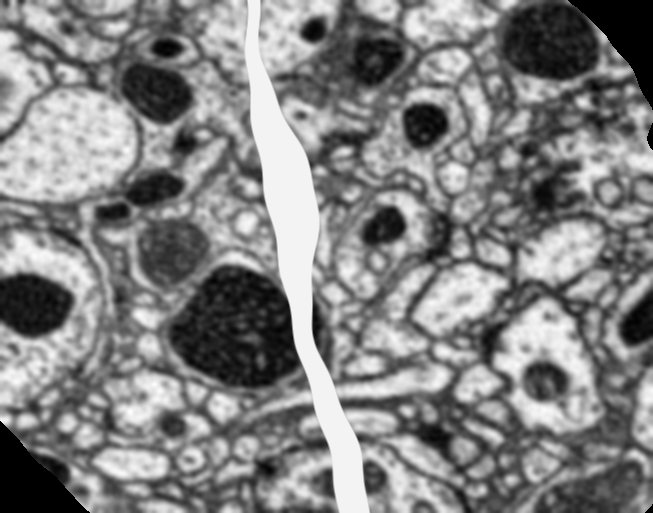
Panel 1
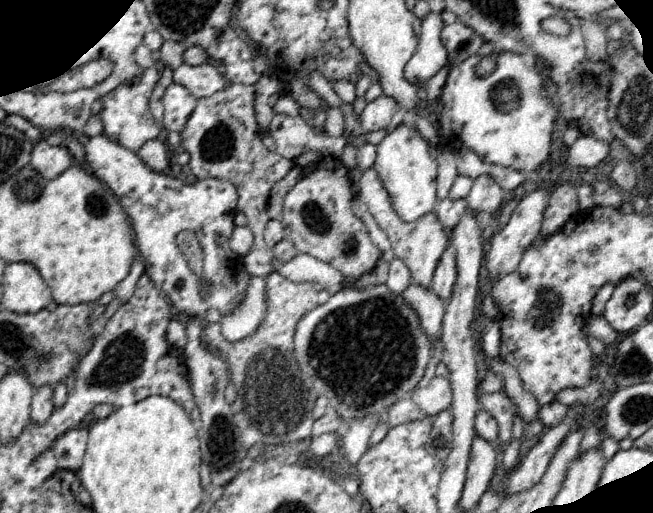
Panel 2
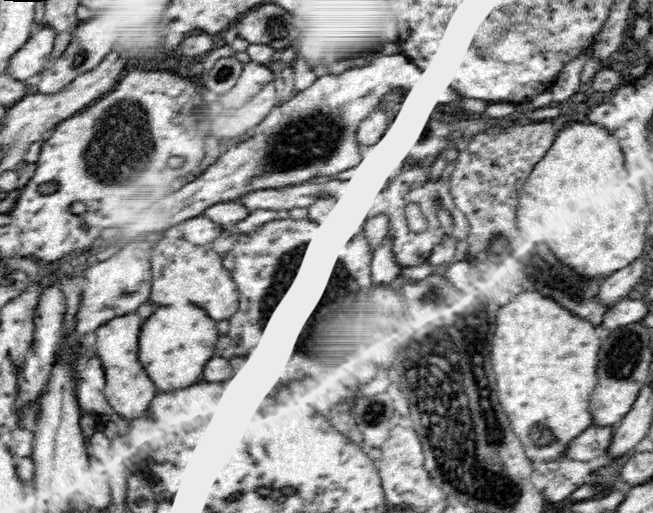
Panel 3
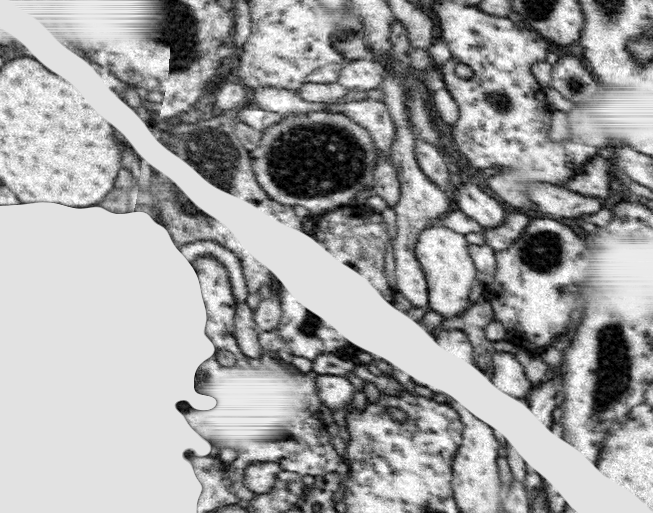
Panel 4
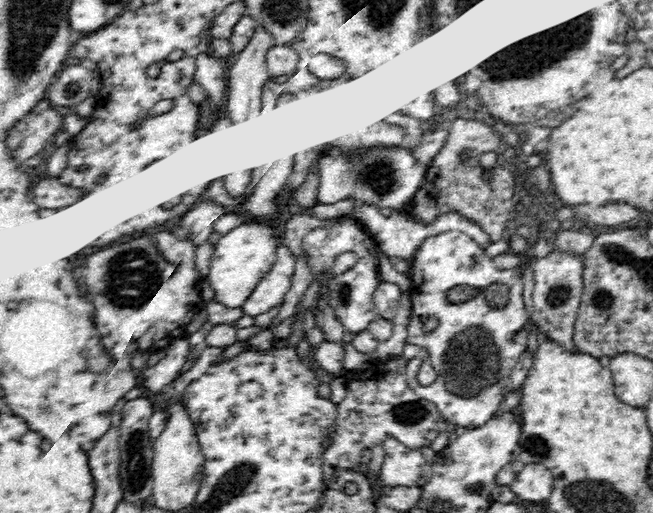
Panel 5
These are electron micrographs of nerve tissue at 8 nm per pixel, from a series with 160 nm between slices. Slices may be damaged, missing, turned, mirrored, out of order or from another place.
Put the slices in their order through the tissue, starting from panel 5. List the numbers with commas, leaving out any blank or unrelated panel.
5, 4, 2, 1, 3

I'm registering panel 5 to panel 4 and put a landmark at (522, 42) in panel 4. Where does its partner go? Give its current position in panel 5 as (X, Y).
(122, 39)

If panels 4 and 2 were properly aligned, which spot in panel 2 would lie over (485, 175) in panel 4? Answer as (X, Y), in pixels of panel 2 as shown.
(494, 254)

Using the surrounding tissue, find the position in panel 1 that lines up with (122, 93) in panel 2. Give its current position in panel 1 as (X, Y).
(435, 10)

